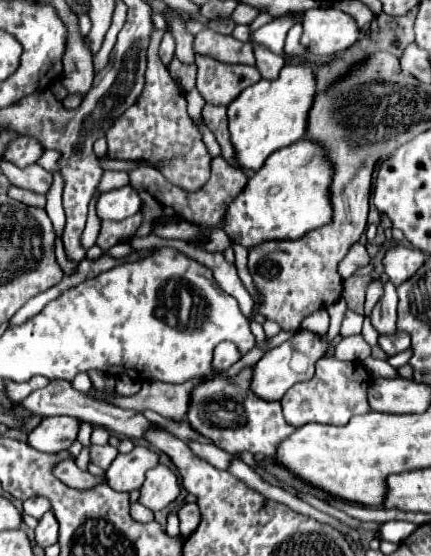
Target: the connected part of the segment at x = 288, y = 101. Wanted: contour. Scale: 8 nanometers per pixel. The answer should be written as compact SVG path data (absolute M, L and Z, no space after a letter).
M283 66L279 76L275 80L259 80L257 84L245 88L229 106L229 130L231 130L231 144L235 148L235 162L243 170L259 170L269 154L273 154L279 148L295 144L305 134L307 124L307 112L311 108L313 96L315 96L315 76L307 66Z

